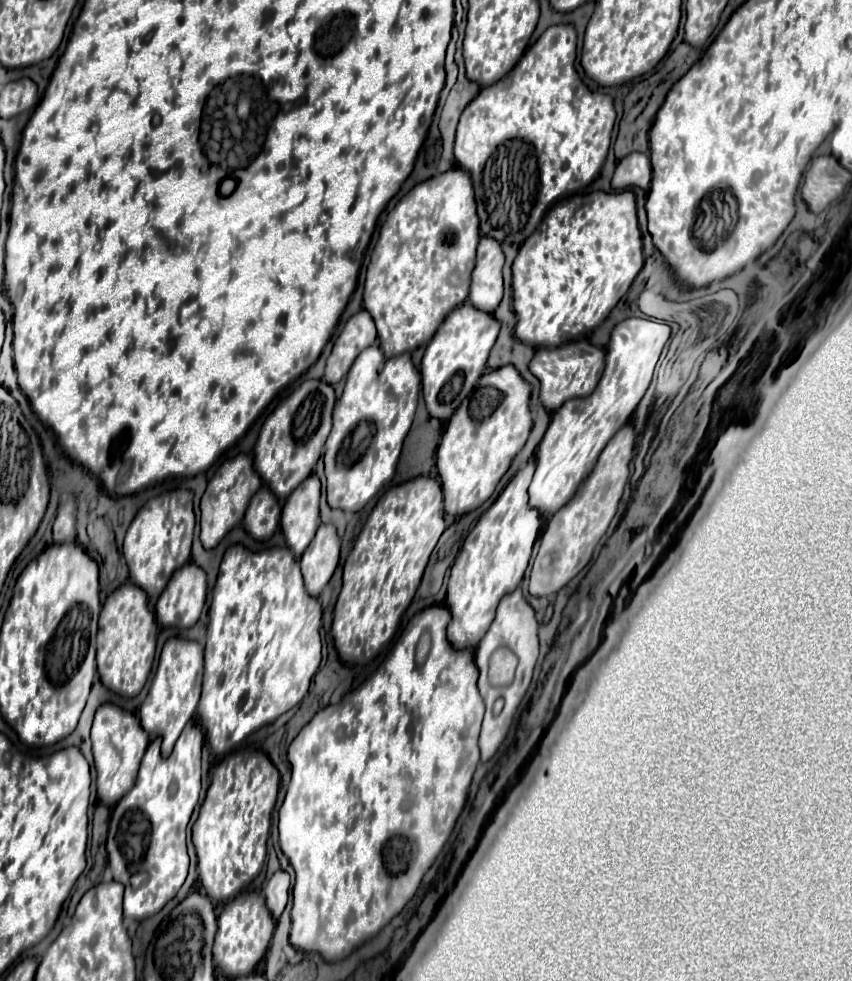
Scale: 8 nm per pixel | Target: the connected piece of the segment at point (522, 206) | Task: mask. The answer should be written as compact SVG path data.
M572 24L550 26L538 40L532 44L520 62L494 86L482 88L480 94L464 108L458 130L454 156L460 168L468 170L472 176L480 232L496 238L498 242L522 244L534 228L540 224L550 206L558 200L564 200L588 186L600 172L608 148L610 136L616 122L616 112L612 98L608 94L590 92L580 80L576 68L576 30Z

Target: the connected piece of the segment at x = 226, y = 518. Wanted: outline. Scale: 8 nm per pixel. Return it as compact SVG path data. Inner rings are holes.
M238 454L232 460L226 460L220 464L214 478L208 482L208 488L200 502L200 510L202 510L200 540L202 540L204 548L214 548L224 538L224 534L228 530L232 530L244 518L248 502L254 496L254 492L260 488L260 484L262 484L262 480L260 480L260 476L256 476L250 456Z

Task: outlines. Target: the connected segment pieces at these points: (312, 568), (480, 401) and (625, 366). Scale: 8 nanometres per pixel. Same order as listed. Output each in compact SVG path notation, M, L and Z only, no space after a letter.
M320 524L314 540L300 558L304 588L310 596L318 596L332 578L340 558L340 540L332 524Z
M506 364L496 372L486 372L474 390L474 398L466 398L452 414L436 452L436 468L444 492L444 510L450 516L462 516L484 504L510 462L520 452L532 430L530 416L530 384Z
M626 318L610 332L606 346L606 368L596 390L584 398L566 400L552 416L552 422L536 450L536 472L530 484L530 506L540 514L552 516L562 508L584 476L592 470L598 454L614 432L628 422L640 398L644 396L654 366L670 338L670 326L652 318Z

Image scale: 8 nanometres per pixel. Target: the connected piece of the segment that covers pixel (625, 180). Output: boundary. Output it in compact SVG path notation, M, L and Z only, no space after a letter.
M632 152L622 158L614 170L612 186L618 190L626 190L630 186L638 186L648 190L650 186L650 158L644 152Z

